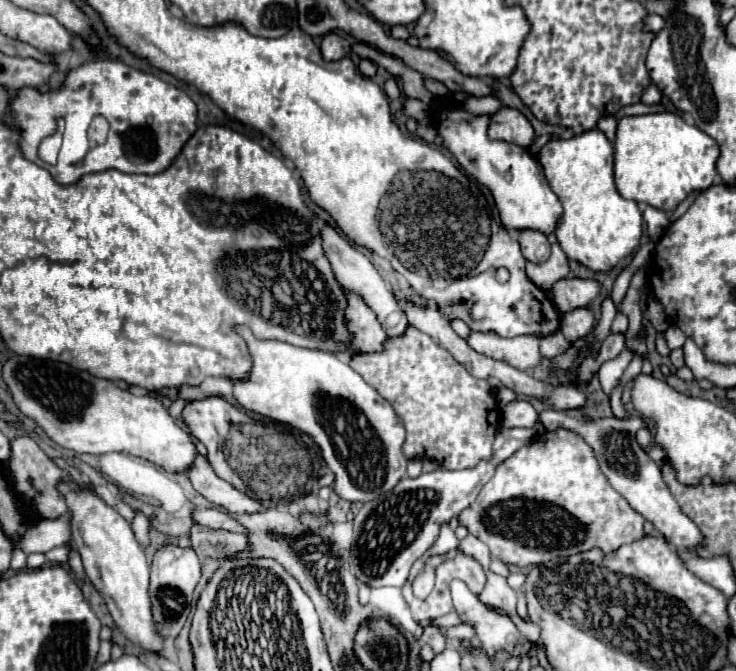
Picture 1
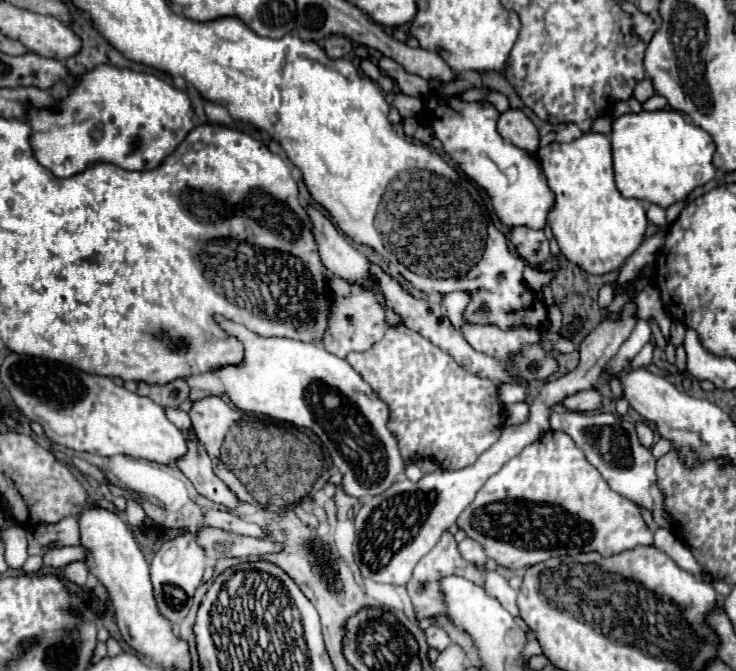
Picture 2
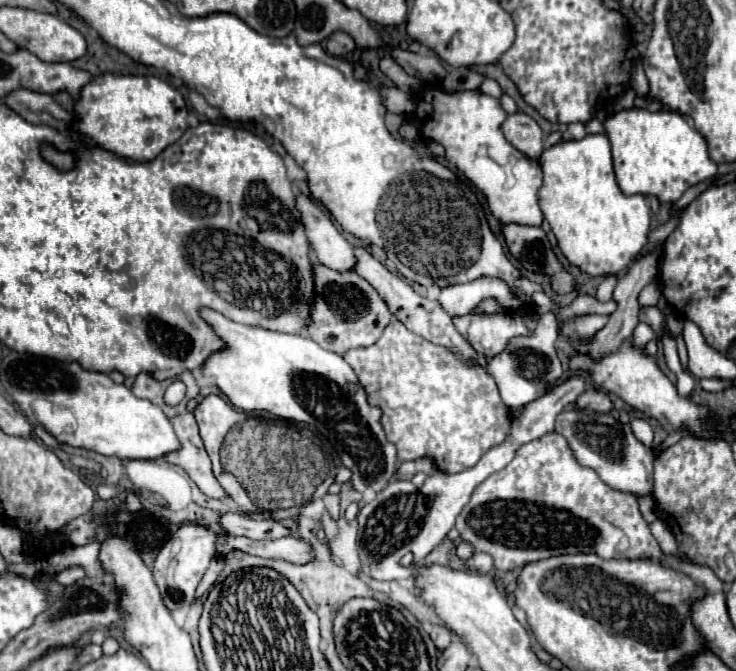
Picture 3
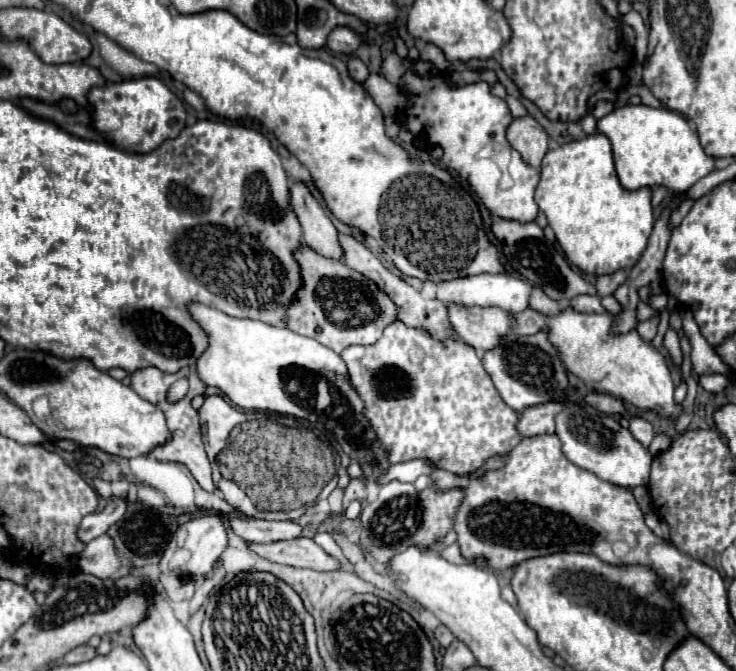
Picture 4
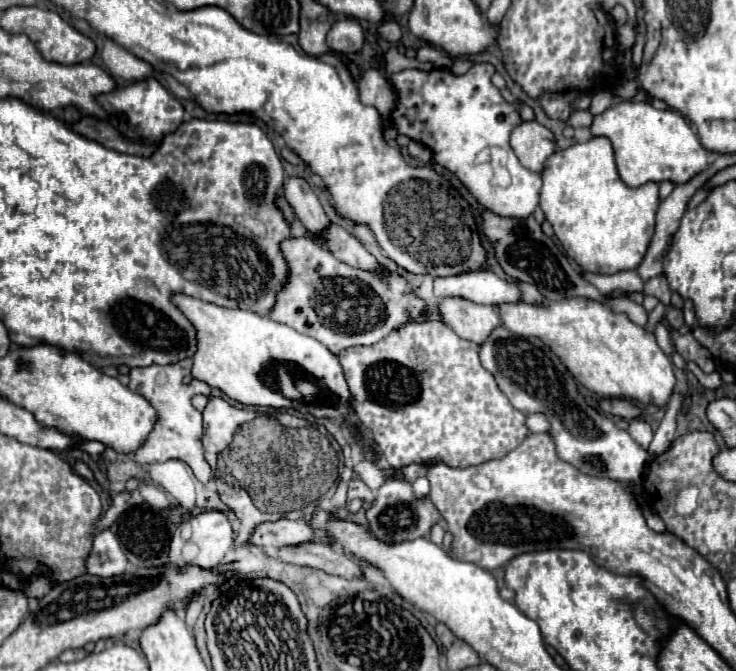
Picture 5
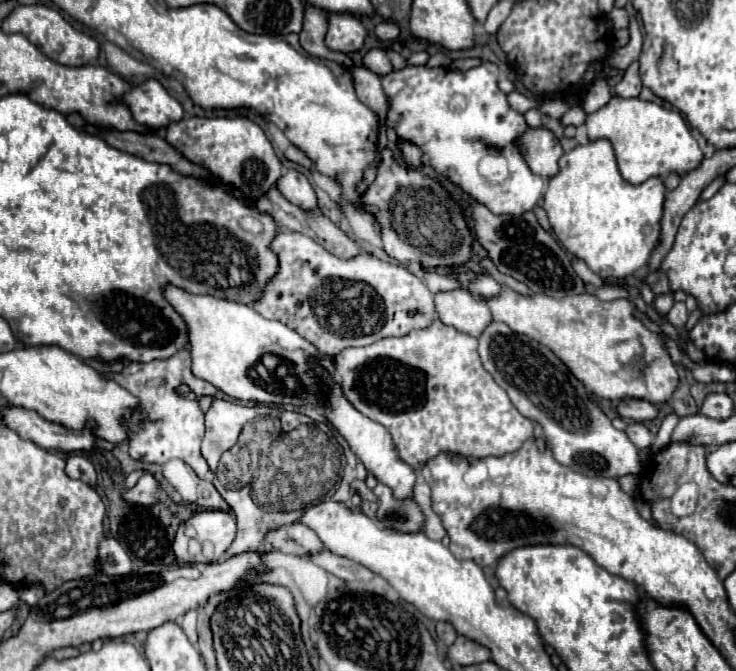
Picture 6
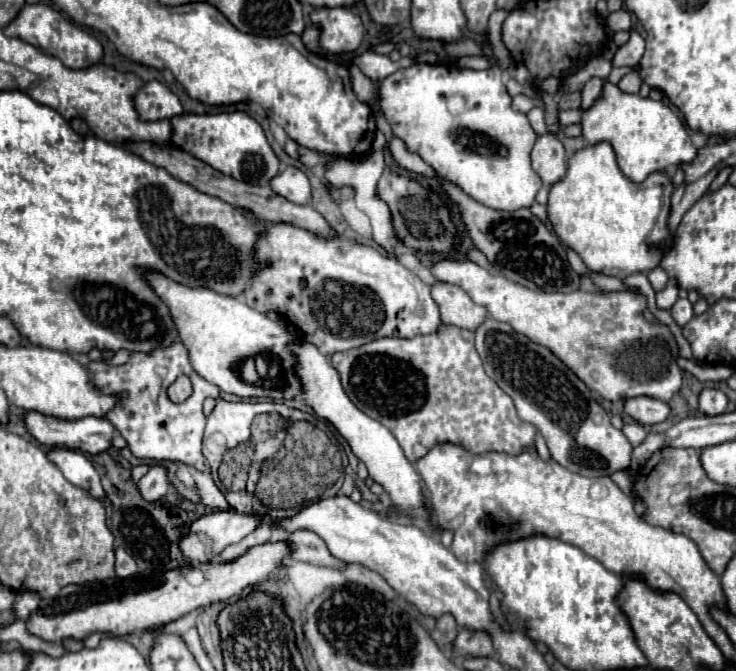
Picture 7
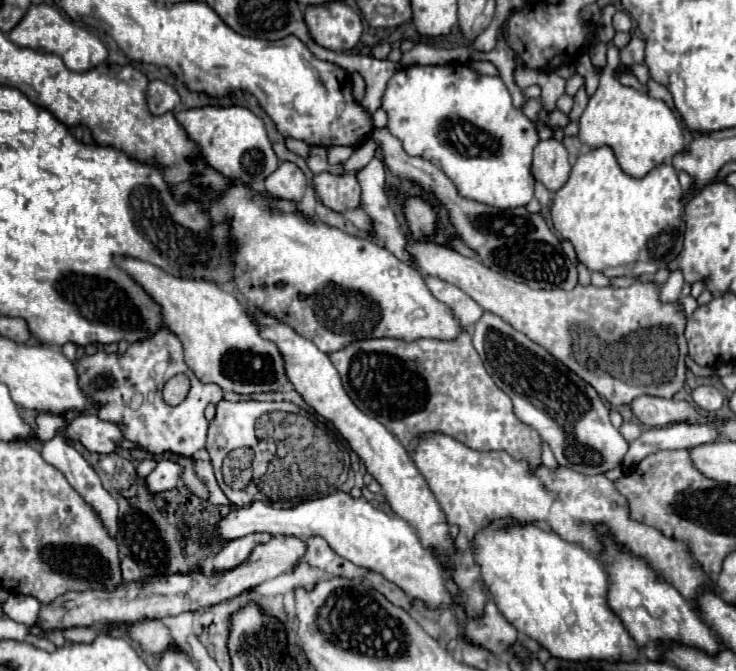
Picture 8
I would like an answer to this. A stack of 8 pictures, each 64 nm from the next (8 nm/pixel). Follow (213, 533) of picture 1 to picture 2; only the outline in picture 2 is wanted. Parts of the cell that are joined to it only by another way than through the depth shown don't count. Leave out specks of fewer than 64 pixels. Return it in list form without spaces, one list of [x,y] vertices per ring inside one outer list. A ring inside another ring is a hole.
[[[202,528],[198,530],[198,544],[204,546],[206,556],[212,560],[224,558],[224,556],[262,556],[270,552],[282,552],[282,544],[270,542],[270,540],[260,540],[260,538],[250,538],[250,536],[240,536],[234,532],[218,530],[218,528]]]

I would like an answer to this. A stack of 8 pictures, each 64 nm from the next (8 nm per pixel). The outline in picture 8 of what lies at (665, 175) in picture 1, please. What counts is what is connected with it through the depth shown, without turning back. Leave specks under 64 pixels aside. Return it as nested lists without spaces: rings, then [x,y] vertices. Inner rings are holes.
[[[611,42],[608,43],[604,74],[600,76],[598,90],[590,96],[590,102],[578,120],[578,138],[590,148],[612,148],[620,168],[634,178],[642,178],[666,158],[684,152],[686,142],[676,114],[662,100],[650,98],[648,94],[624,86],[614,78],[613,73],[620,64],[619,52]]]

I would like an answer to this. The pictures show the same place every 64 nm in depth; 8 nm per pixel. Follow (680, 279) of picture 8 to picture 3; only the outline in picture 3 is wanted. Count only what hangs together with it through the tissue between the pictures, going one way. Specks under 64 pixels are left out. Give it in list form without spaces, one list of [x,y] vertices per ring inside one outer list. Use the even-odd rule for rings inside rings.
[[[638,324],[634,334],[632,334],[634,346],[638,346],[638,348],[644,348],[652,338],[654,338],[654,330],[648,324]]]

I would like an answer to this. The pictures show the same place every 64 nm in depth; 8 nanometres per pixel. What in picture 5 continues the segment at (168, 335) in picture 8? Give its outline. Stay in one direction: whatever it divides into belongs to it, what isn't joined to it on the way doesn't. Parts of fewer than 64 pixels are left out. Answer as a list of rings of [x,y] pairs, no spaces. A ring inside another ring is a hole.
[[[180,360],[180,364],[166,364],[166,366],[152,364],[146,368],[130,368],[128,388],[144,396],[156,408],[158,414],[154,430],[148,434],[148,440],[144,440],[144,444],[134,452],[134,460],[140,464],[166,462],[172,458],[182,460],[192,468],[194,476],[206,484],[212,478],[212,470],[204,460],[202,452],[202,412],[198,412],[192,406],[190,398],[200,392],[210,392],[210,386],[196,378],[190,384],[184,384],[184,378],[190,374],[190,366],[192,360]]]

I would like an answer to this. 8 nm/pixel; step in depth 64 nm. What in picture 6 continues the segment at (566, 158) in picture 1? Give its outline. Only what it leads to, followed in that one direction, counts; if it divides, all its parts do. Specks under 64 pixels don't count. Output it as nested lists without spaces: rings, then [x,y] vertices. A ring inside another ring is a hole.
[[[596,140],[560,158],[560,172],[548,180],[544,210],[554,234],[570,254],[584,260],[600,278],[626,278],[648,266],[660,242],[664,200],[662,178],[652,176],[640,186],[628,184],[618,172],[612,144]]]

